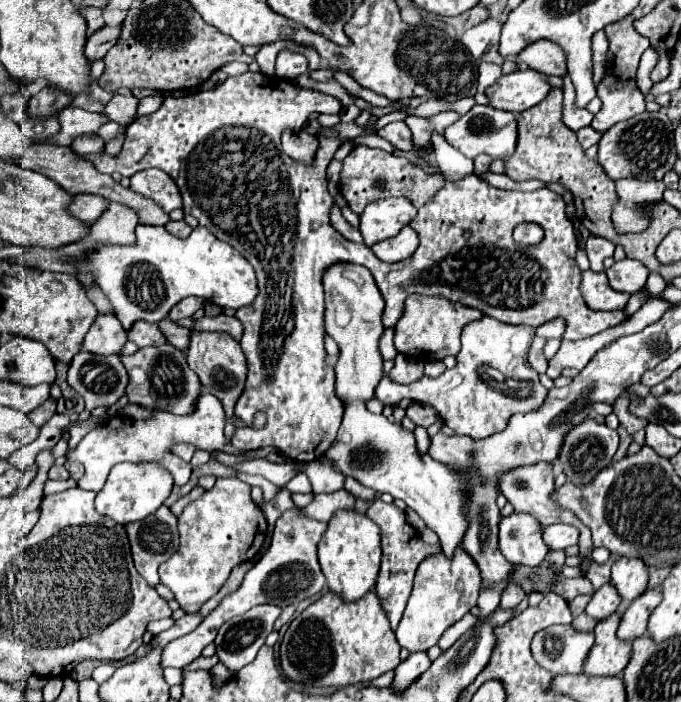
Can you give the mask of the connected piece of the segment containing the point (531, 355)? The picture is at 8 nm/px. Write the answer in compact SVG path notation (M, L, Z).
M534 338L532 340L532 344L530 344L530 350L528 350L528 364L538 372L538 374L542 374L542 372L546 372L546 368L548 368L548 360L544 358L544 354L542 354L542 346L544 346L544 338Z

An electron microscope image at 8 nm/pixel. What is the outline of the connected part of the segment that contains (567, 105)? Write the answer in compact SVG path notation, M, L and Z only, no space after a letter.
M569 75L562 77L564 93L564 124L570 130L580 130L582 126L588 126L592 122L592 114L588 110L578 110L574 108L574 86Z

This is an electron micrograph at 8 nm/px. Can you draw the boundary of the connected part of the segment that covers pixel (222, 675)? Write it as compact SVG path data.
M220 662L210 670L210 674L212 674L212 678L214 678L214 684L218 686L218 684L226 684L234 674L232 672L228 672Z

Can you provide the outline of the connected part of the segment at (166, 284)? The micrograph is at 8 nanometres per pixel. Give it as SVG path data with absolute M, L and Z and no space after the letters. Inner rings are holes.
M136 226L136 242L128 246L100 246L88 250L88 256L72 262L76 268L92 274L94 282L114 306L116 318L124 330L136 320L158 322L168 316L170 308L186 296L200 296L222 308L252 304L258 294L252 264L230 244L218 240L208 228L198 226L186 240L166 232L164 226Z

